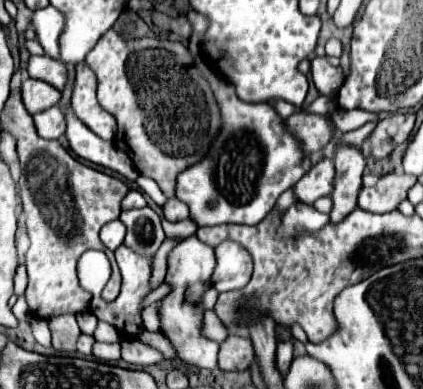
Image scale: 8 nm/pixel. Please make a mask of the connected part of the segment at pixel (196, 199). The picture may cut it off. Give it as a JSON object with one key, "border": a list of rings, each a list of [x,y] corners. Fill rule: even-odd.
{"border":[[[193,54],[193,64],[213,90],[221,112],[221,128],[205,158],[177,176],[177,198],[189,206],[197,226],[255,226],[273,210],[277,198],[293,188],[313,164],[299,138],[287,130],[283,118],[271,104],[247,104],[239,100],[233,86],[219,78],[199,54]]]}

